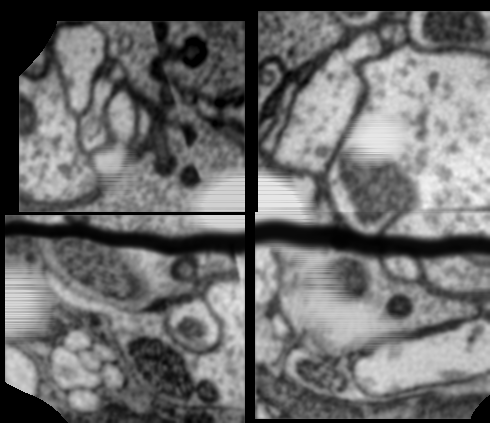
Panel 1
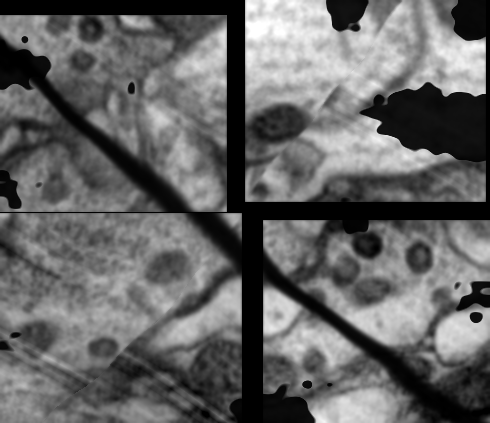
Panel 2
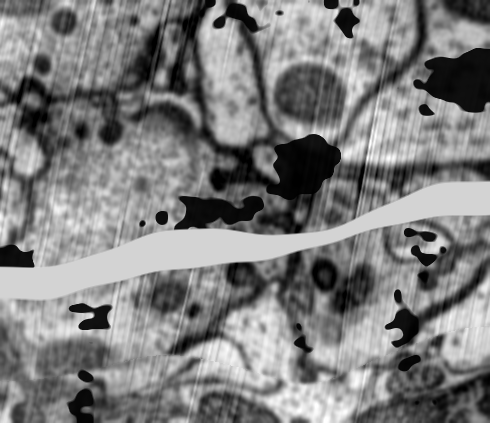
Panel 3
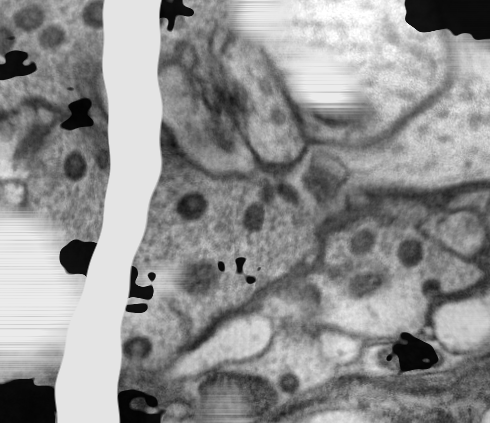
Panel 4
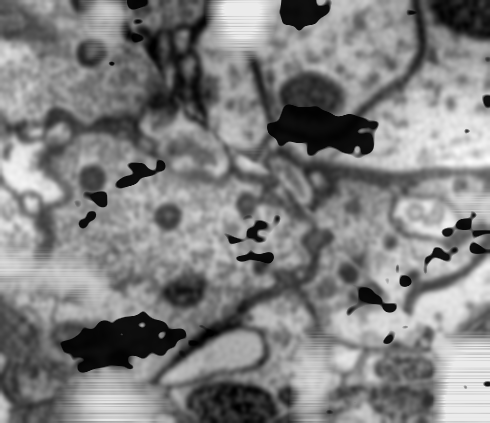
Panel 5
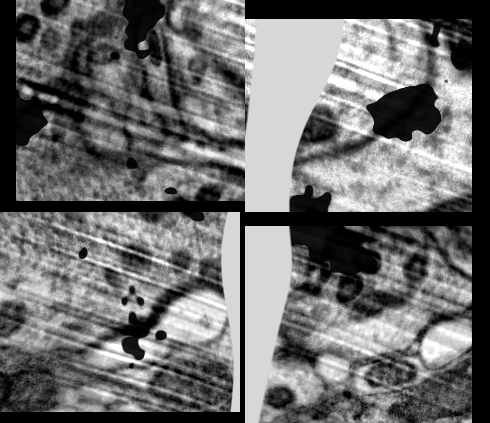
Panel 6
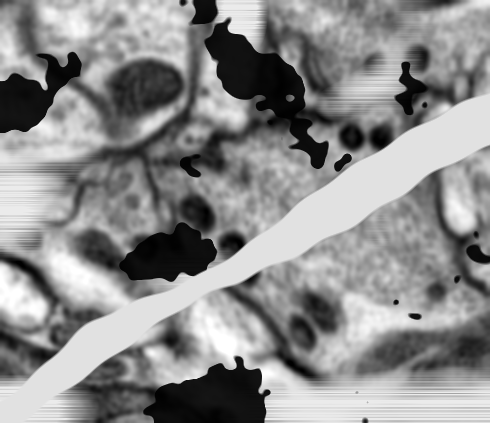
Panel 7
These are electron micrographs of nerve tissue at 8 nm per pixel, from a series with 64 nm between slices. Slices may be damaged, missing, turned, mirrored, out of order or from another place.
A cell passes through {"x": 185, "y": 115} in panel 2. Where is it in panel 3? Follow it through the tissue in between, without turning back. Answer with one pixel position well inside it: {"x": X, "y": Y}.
{"x": 231, "y": 91}

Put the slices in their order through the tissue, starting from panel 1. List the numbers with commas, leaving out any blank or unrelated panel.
1, 7, 3, 5, 4, 2, 6

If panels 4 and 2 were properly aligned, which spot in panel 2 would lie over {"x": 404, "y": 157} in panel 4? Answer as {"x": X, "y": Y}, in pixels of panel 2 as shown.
{"x": 374, "y": 139}

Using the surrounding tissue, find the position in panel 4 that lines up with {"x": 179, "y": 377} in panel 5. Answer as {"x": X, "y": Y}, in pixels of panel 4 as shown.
{"x": 194, "y": 366}

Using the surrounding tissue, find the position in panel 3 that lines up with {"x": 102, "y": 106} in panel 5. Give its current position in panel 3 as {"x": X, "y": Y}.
{"x": 74, "y": 73}

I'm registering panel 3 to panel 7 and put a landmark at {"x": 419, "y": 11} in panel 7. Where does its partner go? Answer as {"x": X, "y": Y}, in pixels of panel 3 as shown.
{"x": 38, "y": 18}

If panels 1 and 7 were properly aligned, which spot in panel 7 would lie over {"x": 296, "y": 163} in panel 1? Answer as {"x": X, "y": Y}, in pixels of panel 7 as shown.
{"x": 219, "y": 114}

